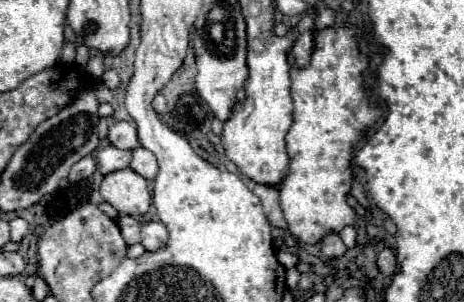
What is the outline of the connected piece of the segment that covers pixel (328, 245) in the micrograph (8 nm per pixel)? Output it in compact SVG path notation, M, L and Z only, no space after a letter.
M329 233L321 241L321 251L327 257L339 257L339 255L343 255L347 251L347 247L345 247L345 243L341 241L341 237L337 233Z

